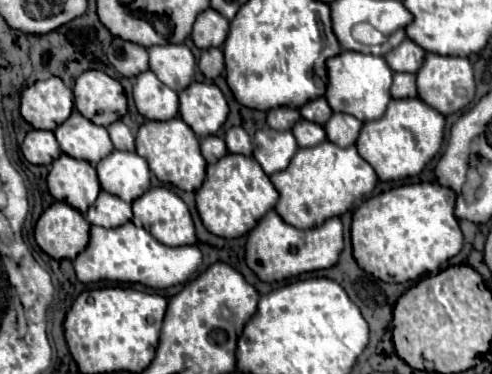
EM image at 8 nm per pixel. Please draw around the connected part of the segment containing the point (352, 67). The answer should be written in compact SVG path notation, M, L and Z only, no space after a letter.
M341 51L335 59L327 61L327 73L329 73L329 85L325 99L329 101L333 111L355 115L363 123L383 117L383 111L391 101L389 87L393 77L393 71L387 67L383 57L359 51Z

